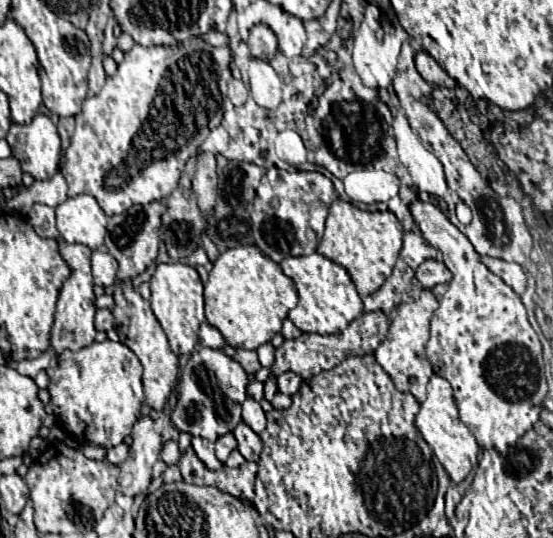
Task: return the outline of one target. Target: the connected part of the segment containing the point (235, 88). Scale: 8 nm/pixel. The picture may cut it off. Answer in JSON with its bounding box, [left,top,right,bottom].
[230,79,248,105]

